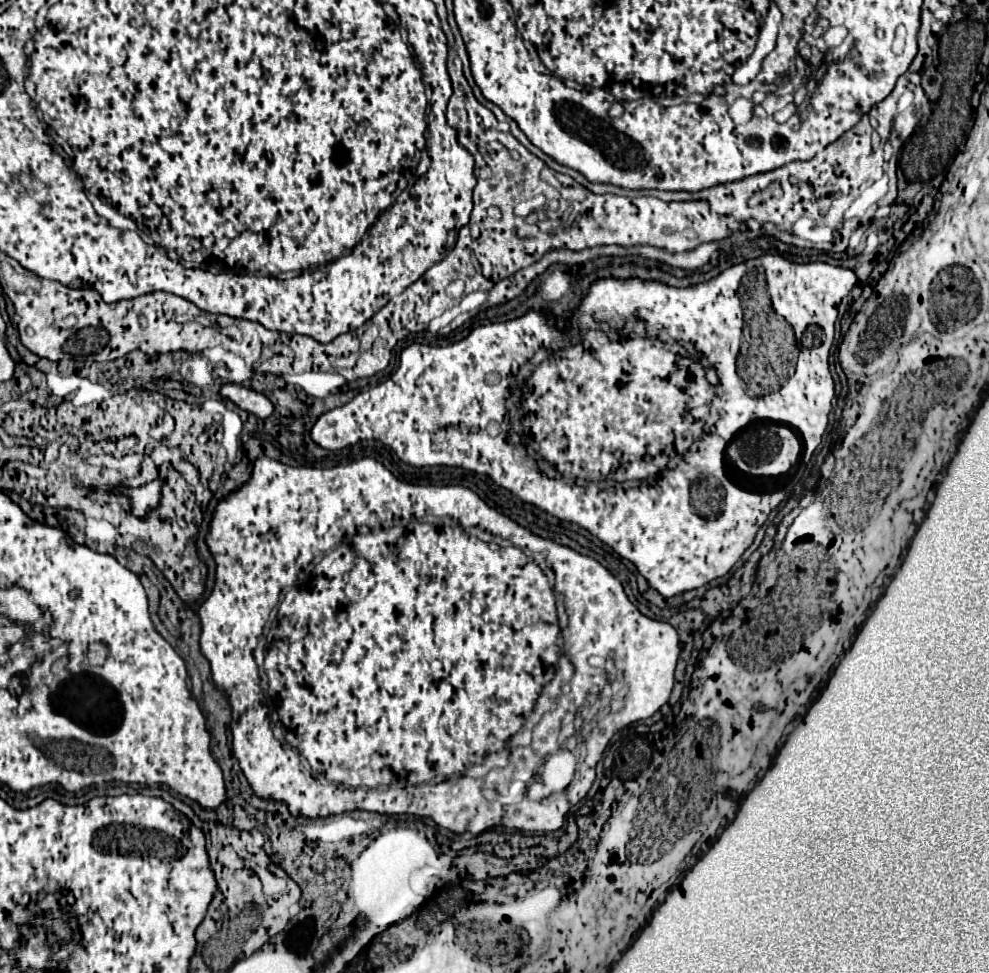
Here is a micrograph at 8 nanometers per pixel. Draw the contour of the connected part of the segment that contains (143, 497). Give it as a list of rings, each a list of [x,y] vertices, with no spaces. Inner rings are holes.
[[[153,480],[153,482],[149,482],[149,484],[145,484],[145,486],[141,486],[141,488],[123,488],[123,486],[119,486],[117,488],[117,492],[123,492],[123,494],[127,494],[129,498],[131,498],[131,502],[133,502],[133,514],[135,516],[139,516],[139,518],[143,518],[153,506],[157,506],[157,502],[159,502],[159,496],[161,496],[161,486],[163,486],[163,480]]]

